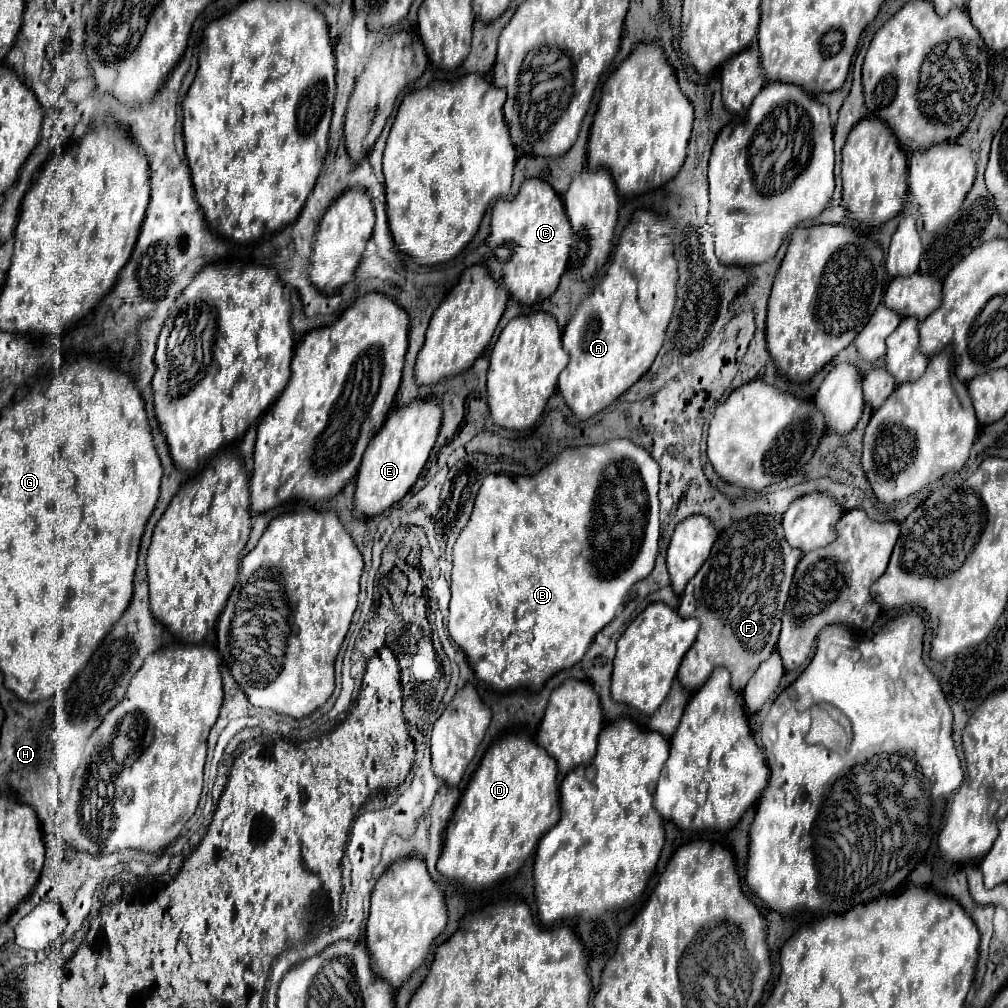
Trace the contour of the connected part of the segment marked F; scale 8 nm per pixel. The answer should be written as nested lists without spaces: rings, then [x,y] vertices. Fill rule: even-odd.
[[[762,514],[750,516],[742,522],[732,524],[724,532],[720,532],[706,564],[702,564],[696,576],[686,584],[682,602],[678,606],[678,614],[682,618],[700,620],[698,638],[690,646],[690,650],[686,652],[678,668],[678,680],[686,690],[690,692],[698,690],[708,680],[710,672],[716,666],[724,666],[730,672],[730,686],[736,692],[742,692],[746,682],[754,676],[756,668],[776,650],[776,642],[780,634],[780,618],[784,612],[784,604],[788,600],[788,590],[792,584],[796,564],[800,562],[800,558],[802,558],[802,550],[792,548],[786,542],[782,524],[772,516],[762,516]]]

